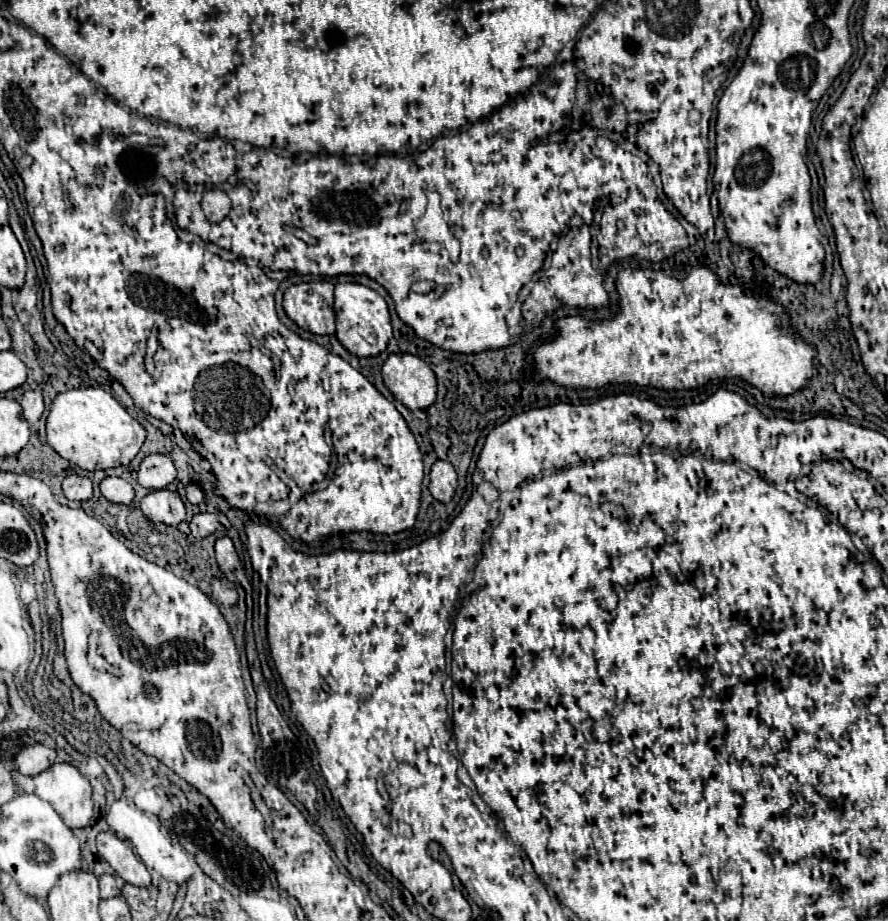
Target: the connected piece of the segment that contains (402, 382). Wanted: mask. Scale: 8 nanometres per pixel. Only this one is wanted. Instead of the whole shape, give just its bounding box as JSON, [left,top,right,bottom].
[383,354,437,410]

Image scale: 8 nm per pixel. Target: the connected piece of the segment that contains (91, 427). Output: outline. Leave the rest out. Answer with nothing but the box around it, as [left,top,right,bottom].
[47,386,145,470]

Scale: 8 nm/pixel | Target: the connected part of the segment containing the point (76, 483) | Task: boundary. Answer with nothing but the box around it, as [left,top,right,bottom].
[63,474,93,502]

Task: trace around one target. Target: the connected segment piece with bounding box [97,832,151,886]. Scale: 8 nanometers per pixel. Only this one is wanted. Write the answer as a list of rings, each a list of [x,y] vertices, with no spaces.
[[[101,832],[97,836],[97,850],[107,860],[107,864],[133,886],[149,886],[151,876],[139,856],[131,850],[131,844],[117,838],[113,832]]]

